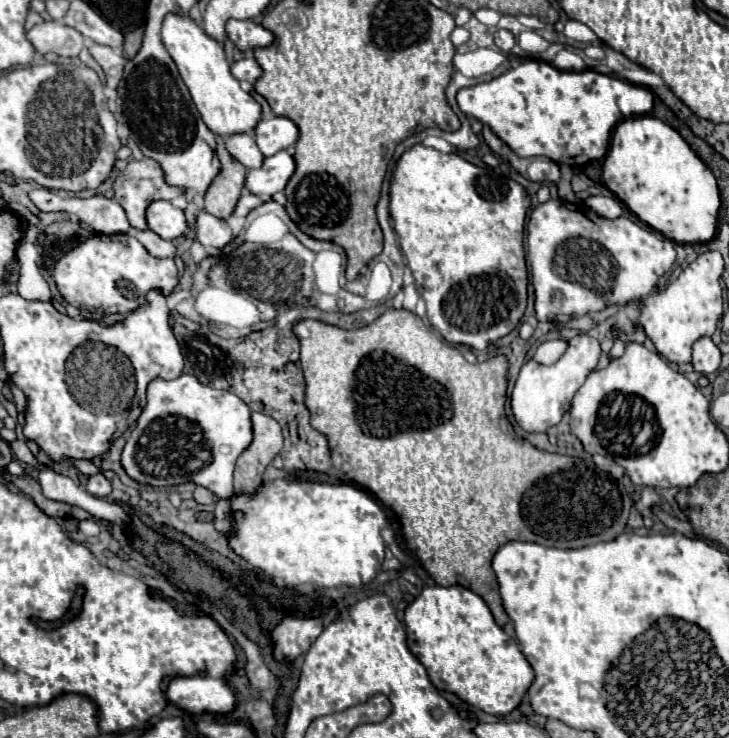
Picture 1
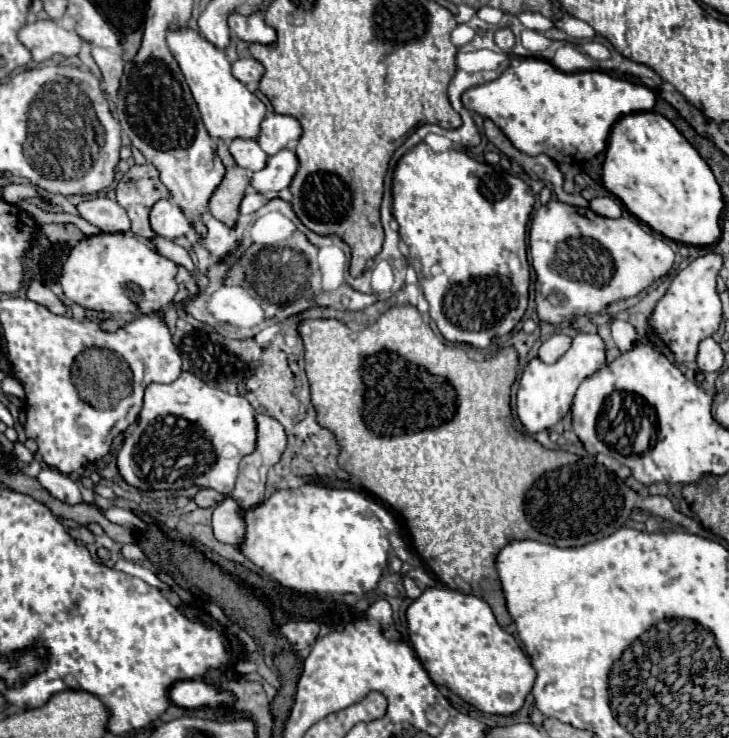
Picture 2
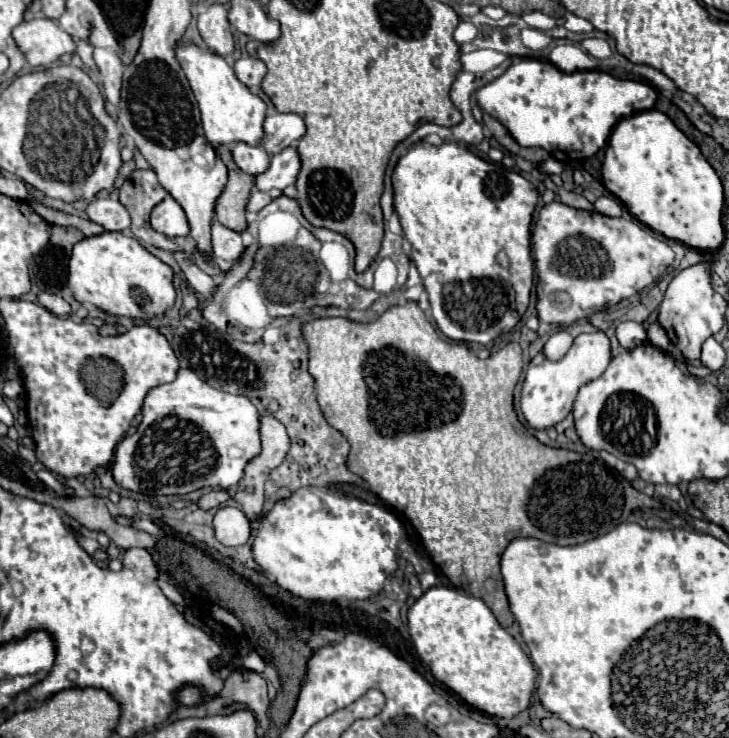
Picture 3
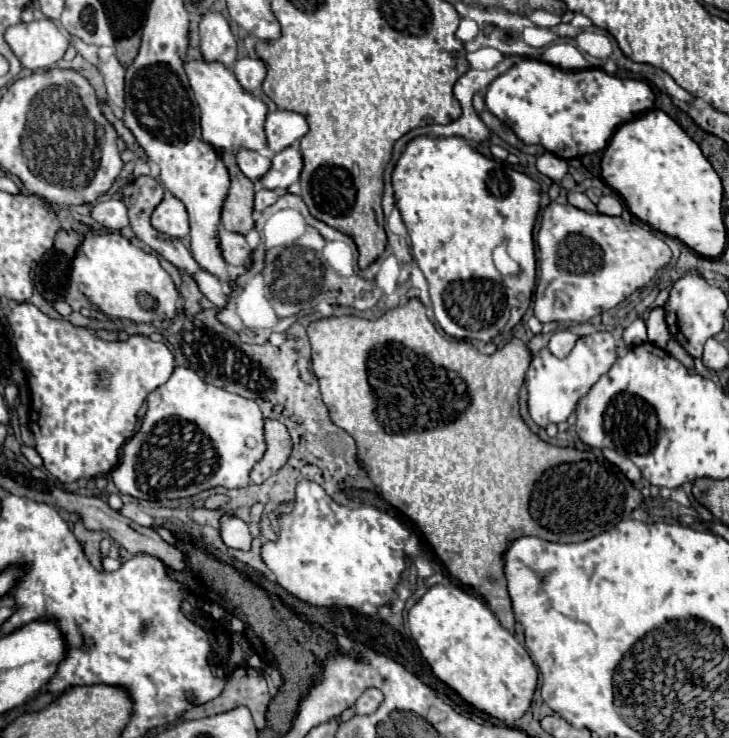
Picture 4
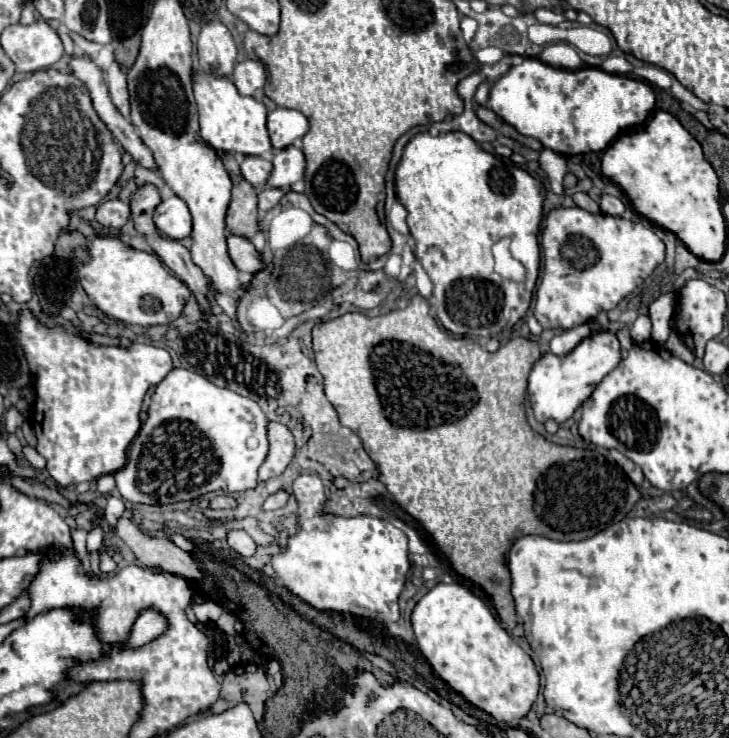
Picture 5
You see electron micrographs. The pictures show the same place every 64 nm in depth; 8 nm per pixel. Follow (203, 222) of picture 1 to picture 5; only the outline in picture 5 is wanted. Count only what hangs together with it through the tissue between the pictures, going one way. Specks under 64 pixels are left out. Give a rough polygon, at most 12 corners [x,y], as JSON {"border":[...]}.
{"border":[[230,234],[228,254],[236,268],[256,274],[260,252],[246,238]]}

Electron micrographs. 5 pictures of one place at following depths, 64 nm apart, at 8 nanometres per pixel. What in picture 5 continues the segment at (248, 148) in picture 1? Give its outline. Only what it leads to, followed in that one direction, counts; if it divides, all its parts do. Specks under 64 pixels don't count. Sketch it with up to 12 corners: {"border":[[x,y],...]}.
{"border":[[260,156],[240,162],[242,176],[254,188],[266,188],[272,162]]}

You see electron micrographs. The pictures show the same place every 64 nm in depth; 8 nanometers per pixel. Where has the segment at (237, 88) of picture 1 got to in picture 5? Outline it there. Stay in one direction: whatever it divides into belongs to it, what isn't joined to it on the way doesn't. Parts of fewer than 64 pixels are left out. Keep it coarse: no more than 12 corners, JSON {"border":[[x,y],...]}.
{"border":[[196,74],[200,134],[216,152],[272,150],[266,106]]}

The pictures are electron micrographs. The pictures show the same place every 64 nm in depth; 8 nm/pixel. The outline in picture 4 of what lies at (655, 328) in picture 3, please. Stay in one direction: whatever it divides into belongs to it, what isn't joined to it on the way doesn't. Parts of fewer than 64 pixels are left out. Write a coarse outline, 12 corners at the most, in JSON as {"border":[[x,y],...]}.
{"border":[[654,306],[646,318],[648,340],[665,349],[671,334],[664,306]]}

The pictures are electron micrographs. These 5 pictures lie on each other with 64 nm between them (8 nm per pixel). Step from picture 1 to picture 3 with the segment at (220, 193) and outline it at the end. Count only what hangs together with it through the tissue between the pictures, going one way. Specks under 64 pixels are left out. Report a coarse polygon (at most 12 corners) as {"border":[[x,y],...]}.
{"border":[[228,146],[216,152],[228,168],[216,220],[234,232],[248,228],[254,178],[236,168]]}

